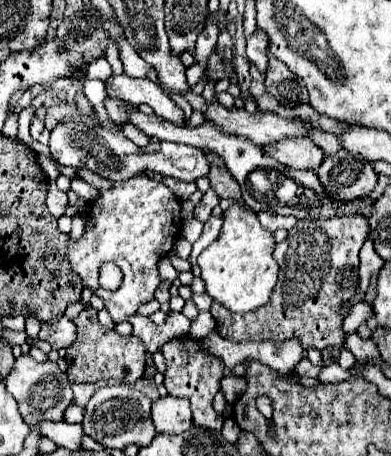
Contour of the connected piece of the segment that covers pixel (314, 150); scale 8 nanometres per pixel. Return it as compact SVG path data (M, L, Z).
M287 138L267 146L267 152L281 164L295 170L317 170L323 162L323 150L309 138Z

